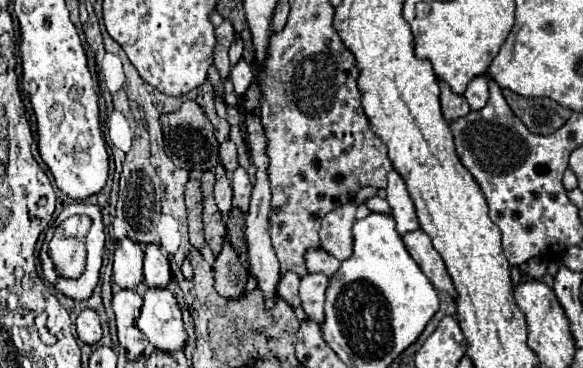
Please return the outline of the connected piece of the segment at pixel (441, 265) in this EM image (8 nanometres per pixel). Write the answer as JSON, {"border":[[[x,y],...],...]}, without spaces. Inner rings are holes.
{"border":[[[415,230],[415,232],[409,232],[407,236],[403,236],[403,242],[407,246],[407,252],[413,256],[413,260],[419,264],[419,268],[431,280],[435,290],[443,290],[449,296],[455,296],[457,292],[451,282],[451,276],[445,268],[445,262],[439,256],[439,252],[433,248],[431,238],[423,230]]]}

